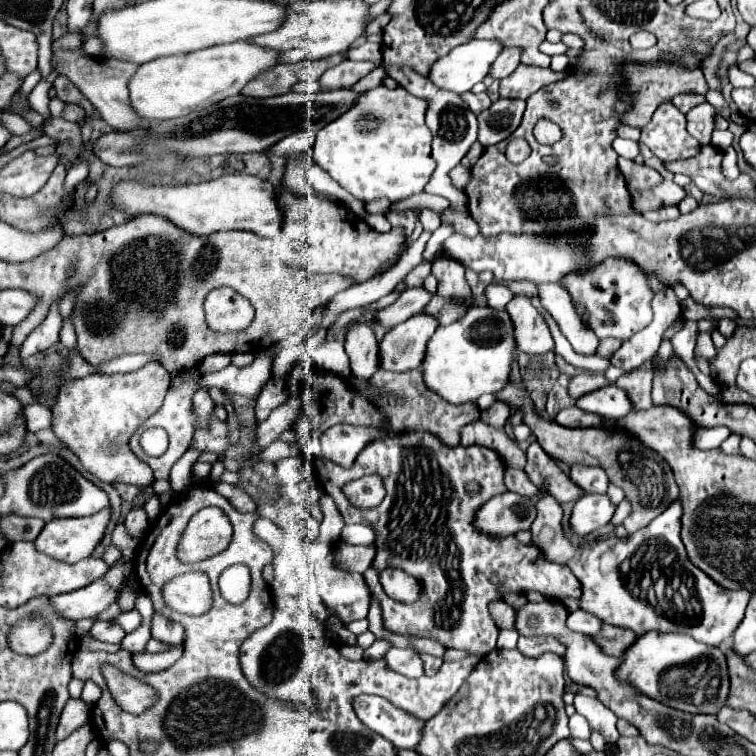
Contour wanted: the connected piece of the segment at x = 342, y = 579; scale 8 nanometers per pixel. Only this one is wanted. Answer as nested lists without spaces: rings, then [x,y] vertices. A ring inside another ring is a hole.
[[[326,570],[320,576],[320,598],[344,622],[360,620],[368,614],[368,588],[362,574]]]

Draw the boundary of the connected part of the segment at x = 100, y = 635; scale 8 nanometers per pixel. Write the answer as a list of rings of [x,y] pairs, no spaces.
[[[106,620],[106,622],[94,622],[90,636],[100,642],[114,642],[116,644],[118,640],[122,640],[124,632],[122,632],[122,628],[118,628],[116,624],[110,624],[110,620]]]

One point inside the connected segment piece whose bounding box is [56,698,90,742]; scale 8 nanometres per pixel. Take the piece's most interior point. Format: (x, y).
(76, 712)

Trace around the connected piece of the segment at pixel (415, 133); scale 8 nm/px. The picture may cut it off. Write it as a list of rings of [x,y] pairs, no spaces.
[[[380,84],[372,90],[366,90],[344,114],[340,114],[336,120],[316,132],[314,160],[358,200],[404,200],[408,196],[414,196],[424,190],[434,172],[434,158],[430,152],[433,136],[426,128],[426,108],[428,102],[424,98],[412,96],[404,86],[386,88],[384,84]]]

